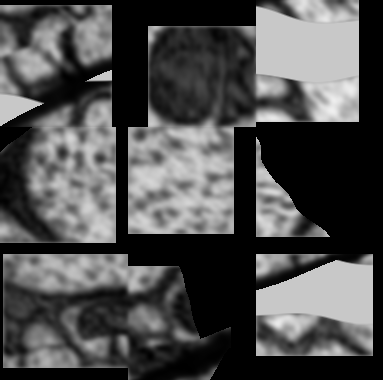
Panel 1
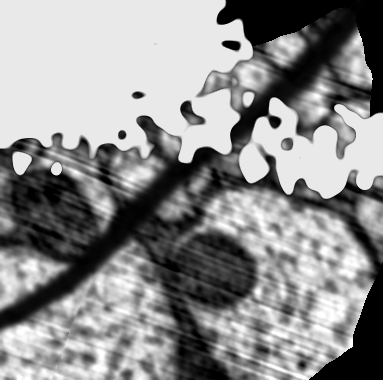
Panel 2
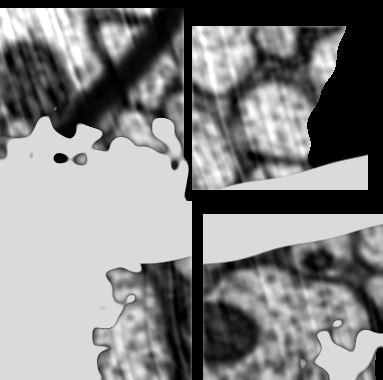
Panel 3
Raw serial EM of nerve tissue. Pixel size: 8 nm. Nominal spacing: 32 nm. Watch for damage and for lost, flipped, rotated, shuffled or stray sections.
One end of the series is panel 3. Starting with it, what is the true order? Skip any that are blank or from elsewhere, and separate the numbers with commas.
3, 1, 2

